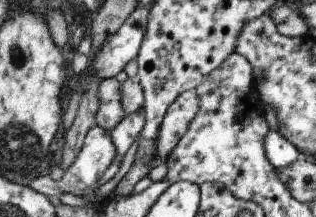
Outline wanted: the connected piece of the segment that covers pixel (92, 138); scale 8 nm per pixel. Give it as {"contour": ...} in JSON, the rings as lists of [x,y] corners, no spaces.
{"contour":[[[93,126],[87,130],[87,134],[83,139],[83,144],[81,145],[81,150],[79,154],[75,156],[73,162],[69,164],[69,168],[63,171],[63,176],[59,180],[54,181],[49,178],[49,175],[40,175],[37,177],[32,177],[29,180],[27,187],[31,190],[35,190],[43,196],[59,196],[60,194],[73,194],[73,196],[87,196],[95,190],[97,186],[97,180],[99,176],[104,174],[105,169],[112,164],[112,160],[116,156],[115,146],[111,142],[111,132],[101,128],[101,126]]]}

